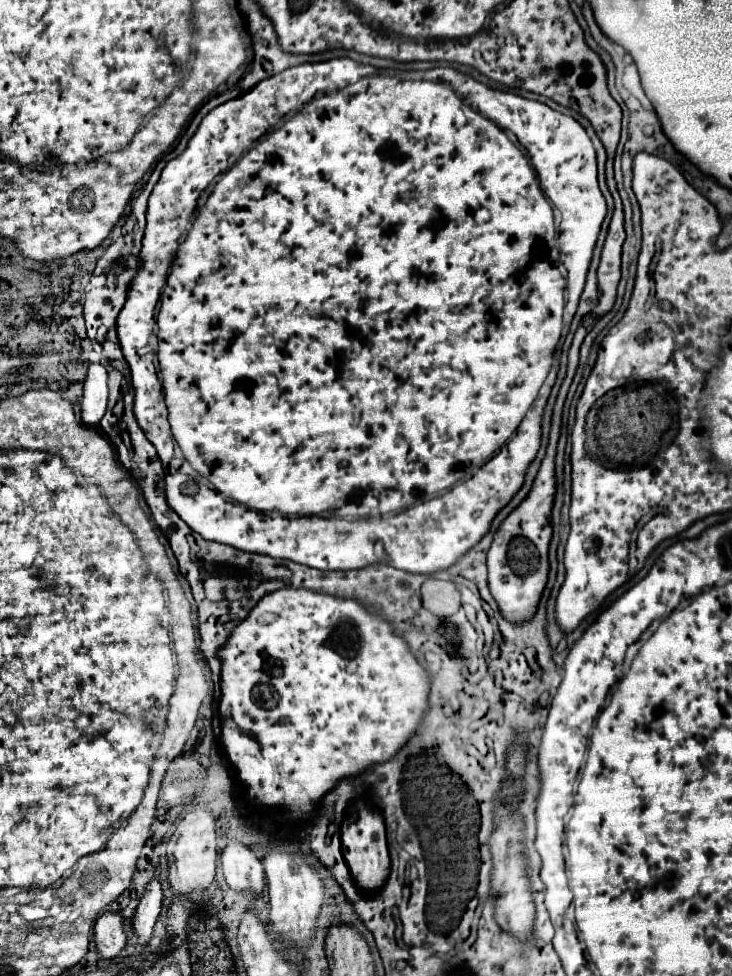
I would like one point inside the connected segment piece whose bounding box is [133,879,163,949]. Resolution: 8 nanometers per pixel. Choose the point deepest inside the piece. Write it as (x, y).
(144, 919)

